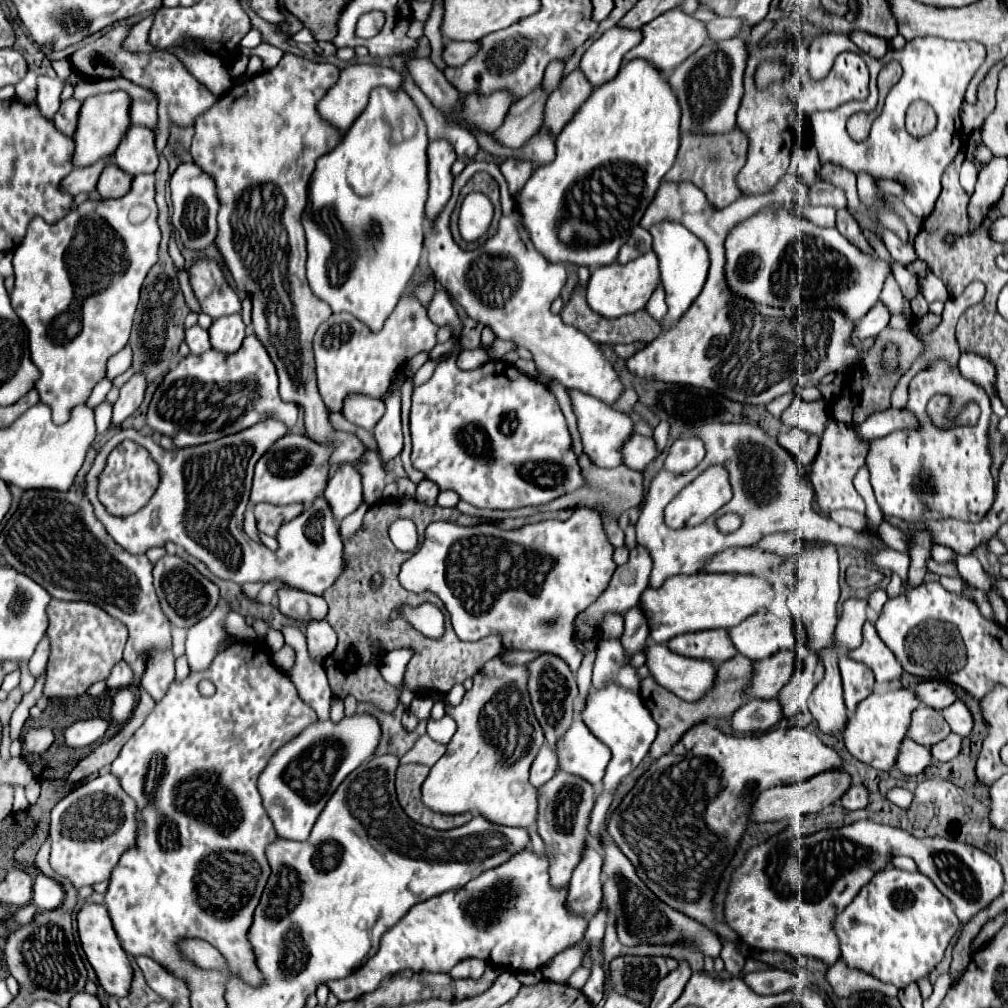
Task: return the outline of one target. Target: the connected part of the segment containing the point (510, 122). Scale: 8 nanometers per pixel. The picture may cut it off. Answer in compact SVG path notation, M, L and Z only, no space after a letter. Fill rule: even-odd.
M537 88L523 100L511 104L503 124L493 132L495 142L511 150L523 146L525 140L529 140L541 128L543 102L547 102L547 96L543 96L543 90Z

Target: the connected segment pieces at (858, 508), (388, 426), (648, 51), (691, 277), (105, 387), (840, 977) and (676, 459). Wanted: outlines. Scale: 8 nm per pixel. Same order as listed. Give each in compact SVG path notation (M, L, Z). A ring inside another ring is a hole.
M835 420L829 422L829 426L825 428L821 436L821 446L811 464L811 472L809 472L809 482L813 486L815 500L823 514L831 514L833 510L839 510L839 508L849 508L849 510L865 514L863 498L857 494L853 486L853 478L857 470L865 464L867 450L869 450L869 442L863 440L853 426L847 426Z
M395 388L391 398L385 402L385 416L379 420L379 424L373 430L373 436L377 440L377 450L381 456L381 464L387 464L393 460L401 448L403 448L403 436L401 436L401 392Z
M675 8L671 12L665 12L659 18L651 20L649 24L645 24L641 28L641 36L643 36L641 42L625 54L623 62L643 58L667 78L687 56L691 56L691 52L695 52L703 46L703 42L707 40L707 30L705 30L703 22L699 22L699 20L687 16L685 12L681 12L679 8Z
M655 224L649 228L649 234L653 236L653 252L659 258L659 270L661 270L661 282L667 292L667 314L663 318L663 326L671 328L679 322L683 312L693 304L693 300L699 296L707 272L709 272L709 250L693 232L689 232L683 224Z
M103 378L103 380L93 388L93 392L91 392L89 400L87 400L87 406L89 406L89 408L95 408L99 402L105 400L105 396L107 396L107 392L109 392L111 388L113 388L113 382L107 380L107 378Z
M837 960L825 972L825 980L831 984L835 996L849 998L855 992L881 992L885 996L897 996L897 988L891 984L883 984L873 976L863 976L861 972L851 972L851 968L843 968L843 960Z
M687 436L687 438L677 438L665 458L665 470L667 472L687 472L693 470L705 456L705 448L703 442L695 436Z

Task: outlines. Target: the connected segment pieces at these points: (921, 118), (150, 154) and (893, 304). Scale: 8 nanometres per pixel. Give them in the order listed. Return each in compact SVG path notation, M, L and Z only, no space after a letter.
M915 102L915 112L913 112L913 136L925 136L935 130L937 116L933 108L925 102Z
M131 126L119 142L117 150L113 152L113 162L129 176L153 174L159 164L153 130L143 126Z
M889 274L889 276L885 278L885 284L883 284L883 290L881 290L879 302L885 304L891 314L897 314L897 312L899 312L899 314L907 314L907 320L909 320L911 326L917 324L917 316L911 314L909 300L901 294L901 288L899 288L899 284L895 282L893 274Z

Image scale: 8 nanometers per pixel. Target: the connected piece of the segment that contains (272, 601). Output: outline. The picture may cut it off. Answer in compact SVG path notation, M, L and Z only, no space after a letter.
M273 580L267 583L267 586L261 588L261 592L257 594L257 598L253 598L257 604L272 605L274 607L278 606L277 600L277 588L280 587L280 582Z

